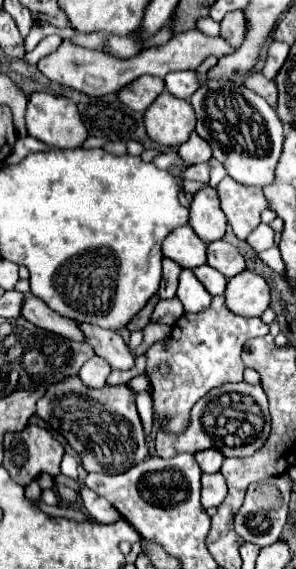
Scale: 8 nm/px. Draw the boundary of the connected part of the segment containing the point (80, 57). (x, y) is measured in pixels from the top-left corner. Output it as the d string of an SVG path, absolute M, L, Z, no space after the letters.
M199 30L183 32L183 36L173 36L167 44L145 48L143 52L139 52L137 56L133 56L129 60L119 60L111 54L87 50L87 48L71 44L69 40L63 40L63 44L55 52L51 52L49 56L43 56L37 62L37 68L53 82L59 82L59 84L75 88L83 94L99 98L99 96L105 96L111 92L119 92L119 88L123 88L125 84L133 82L135 78L139 78L143 74L163 78L175 70L197 70L197 66L201 66L205 58L209 58L209 56L223 58L227 54L233 54L235 50L237 48L231 46L227 40L223 40L223 36L207 36Z

